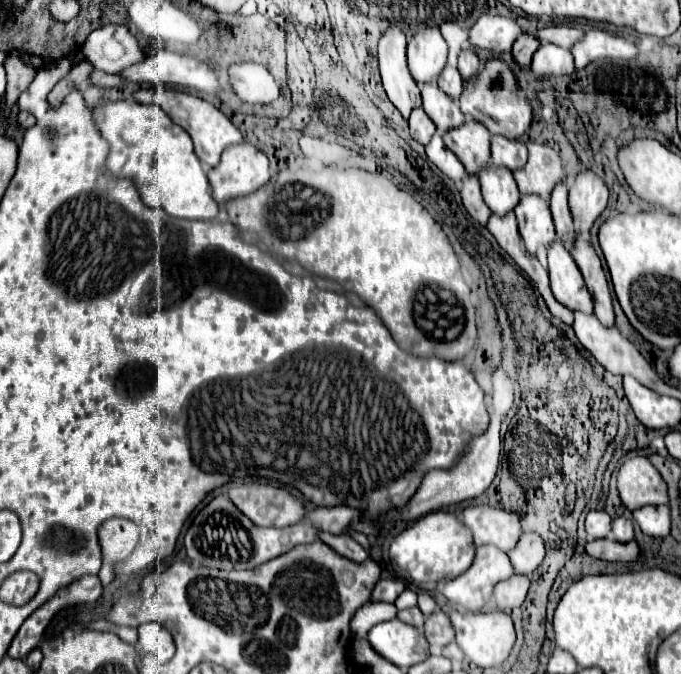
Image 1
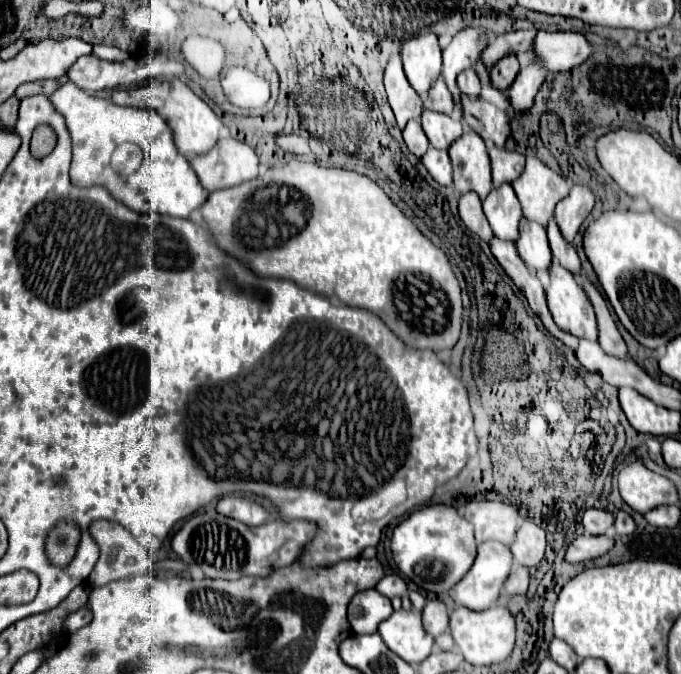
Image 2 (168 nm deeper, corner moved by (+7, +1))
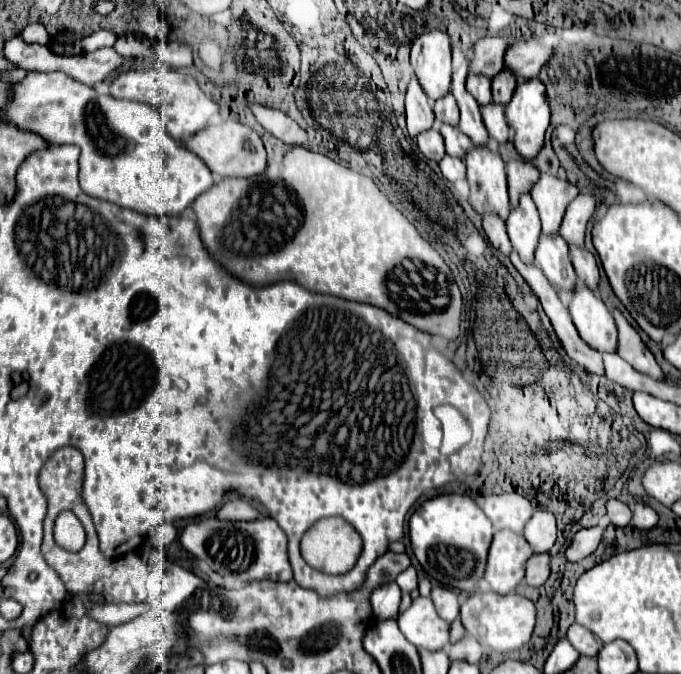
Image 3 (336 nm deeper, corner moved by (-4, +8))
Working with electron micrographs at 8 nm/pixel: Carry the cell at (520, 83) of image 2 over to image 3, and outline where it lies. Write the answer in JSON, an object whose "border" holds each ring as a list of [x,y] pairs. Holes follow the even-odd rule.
{"border":[[[533,77],[517,85],[513,99],[507,103],[509,127],[515,129],[515,149],[525,157],[533,159],[543,147],[545,129],[549,127],[549,101],[541,79]]]}

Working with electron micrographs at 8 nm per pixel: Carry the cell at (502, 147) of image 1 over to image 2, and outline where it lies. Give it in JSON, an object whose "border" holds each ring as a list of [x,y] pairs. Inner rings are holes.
{"border":[[[490,150],[490,160],[492,160],[492,180],[494,188],[500,188],[502,184],[512,184],[516,176],[524,170],[524,156],[518,152],[508,152],[508,150]]]}

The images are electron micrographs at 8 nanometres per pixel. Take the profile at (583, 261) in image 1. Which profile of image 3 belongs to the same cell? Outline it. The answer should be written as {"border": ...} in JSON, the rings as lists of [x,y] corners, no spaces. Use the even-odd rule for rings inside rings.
{"border":[[[613,309],[615,325],[619,329],[619,341],[617,341],[617,355],[623,357],[631,367],[635,367],[641,373],[647,373],[655,379],[663,379],[663,373],[653,357],[653,353],[645,347],[639,333],[629,325],[629,321],[621,315],[619,309]]]}

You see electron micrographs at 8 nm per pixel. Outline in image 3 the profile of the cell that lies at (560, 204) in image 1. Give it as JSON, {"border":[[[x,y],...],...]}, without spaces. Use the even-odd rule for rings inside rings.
{"border":[[[569,245],[569,255],[571,255],[571,263],[575,267],[579,281],[583,281],[589,289],[595,291],[599,283],[599,269],[595,263],[595,257],[587,249],[575,247],[575,245]]]}

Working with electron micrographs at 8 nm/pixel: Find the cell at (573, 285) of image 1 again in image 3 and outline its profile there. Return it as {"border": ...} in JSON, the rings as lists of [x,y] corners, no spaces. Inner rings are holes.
{"border":[[[577,281],[573,287],[569,313],[583,341],[597,351],[615,351],[617,327],[613,323],[613,315],[583,281]]]}

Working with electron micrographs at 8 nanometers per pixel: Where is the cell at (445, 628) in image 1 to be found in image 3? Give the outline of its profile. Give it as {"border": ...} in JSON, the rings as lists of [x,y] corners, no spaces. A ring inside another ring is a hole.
{"border":[[[435,585],[433,591],[431,591],[431,599],[435,603],[435,609],[437,609],[439,617],[445,619],[447,623],[451,623],[459,617],[459,601],[457,601],[455,591]]]}

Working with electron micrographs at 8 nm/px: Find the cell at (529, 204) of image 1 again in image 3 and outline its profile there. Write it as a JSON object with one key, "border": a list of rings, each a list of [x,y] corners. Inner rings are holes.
{"border":[[[541,233],[539,245],[535,249],[535,265],[547,275],[547,279],[563,289],[573,289],[575,271],[569,261],[567,241],[559,233]]]}

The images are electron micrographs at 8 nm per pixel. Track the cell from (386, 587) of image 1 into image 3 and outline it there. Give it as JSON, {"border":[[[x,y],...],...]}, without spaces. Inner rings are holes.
{"border":[[[413,567],[405,569],[403,573],[399,573],[395,581],[397,581],[397,585],[401,587],[403,593],[411,593],[413,589],[417,589],[417,573],[415,573]]]}

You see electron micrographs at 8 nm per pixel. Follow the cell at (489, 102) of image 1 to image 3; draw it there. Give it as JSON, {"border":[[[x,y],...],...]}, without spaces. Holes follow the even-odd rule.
{"border":[[[495,101],[481,105],[481,115],[489,131],[489,137],[497,143],[505,143],[509,139],[509,123],[505,117],[505,105],[495,103]]]}

